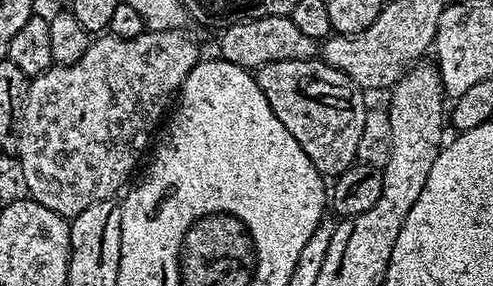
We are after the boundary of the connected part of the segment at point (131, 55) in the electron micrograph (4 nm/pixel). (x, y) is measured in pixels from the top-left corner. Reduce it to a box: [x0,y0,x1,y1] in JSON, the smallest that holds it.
[18,28,202,218]

